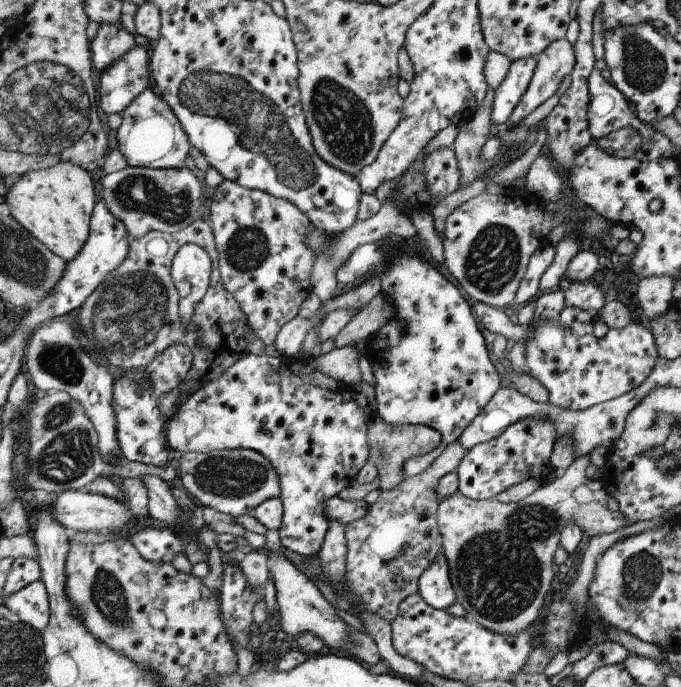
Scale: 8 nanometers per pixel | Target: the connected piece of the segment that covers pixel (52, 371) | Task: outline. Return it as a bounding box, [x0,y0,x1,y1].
[23,320,124,466]

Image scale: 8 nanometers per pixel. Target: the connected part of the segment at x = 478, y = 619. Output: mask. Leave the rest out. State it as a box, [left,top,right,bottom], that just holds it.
[436,446,627,634]

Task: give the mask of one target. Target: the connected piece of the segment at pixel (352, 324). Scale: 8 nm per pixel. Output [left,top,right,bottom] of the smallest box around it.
[333,291,395,349]

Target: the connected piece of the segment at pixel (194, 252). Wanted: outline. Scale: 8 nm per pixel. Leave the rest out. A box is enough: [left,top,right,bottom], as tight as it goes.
[169,242,211,326]

